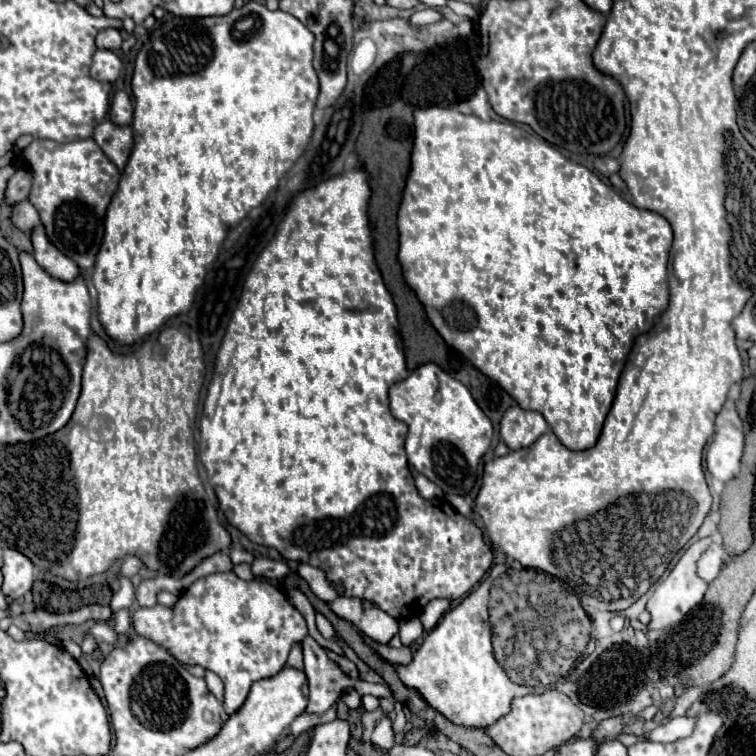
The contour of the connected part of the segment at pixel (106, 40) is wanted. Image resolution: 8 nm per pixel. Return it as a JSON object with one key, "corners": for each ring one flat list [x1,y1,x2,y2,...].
{"corners":[[105,28,97,34,97,48,107,48,107,50,117,50,121,48,121,32,115,28]]}

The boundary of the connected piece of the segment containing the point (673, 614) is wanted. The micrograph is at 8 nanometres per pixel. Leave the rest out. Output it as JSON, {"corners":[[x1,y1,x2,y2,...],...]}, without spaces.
{"corners":[[711,536,697,540,695,544,689,546,689,550,681,556,681,560,677,562,677,566,671,570,671,574,667,576,667,580,653,592,653,596,647,602,647,610,651,614,651,620,647,624,649,630,663,630,663,628,671,628,675,624,679,624,679,620,683,620,683,616,699,604,699,600,703,600,705,590,707,590,707,582,697,574,697,562,701,558,701,554,707,550,707,546,711,544]]}

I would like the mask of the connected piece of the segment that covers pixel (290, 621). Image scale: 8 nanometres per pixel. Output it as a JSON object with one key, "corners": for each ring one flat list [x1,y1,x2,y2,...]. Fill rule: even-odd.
{"corners":[[215,572,195,580,175,606,139,608,133,628,163,644,179,662,215,672,225,686,225,710,233,714,245,702,253,682,273,678,287,662,289,648,303,642,307,624,285,594,267,580,245,582,233,572]]}

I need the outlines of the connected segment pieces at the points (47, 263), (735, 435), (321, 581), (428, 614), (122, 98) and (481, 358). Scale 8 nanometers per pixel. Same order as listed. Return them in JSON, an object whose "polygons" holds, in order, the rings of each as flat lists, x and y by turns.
{"polygons":[[[43,226,35,228,35,232,31,234,31,242,33,242,33,258,37,260,37,264,53,278,63,280,63,282,73,282,79,278,79,268,73,260,67,260,67,256,63,256,45,236]],[[727,400,715,420,715,436,707,448,707,470,727,482,739,474,739,462,743,456,743,420,735,410,735,400]],[[299,564,299,566,297,566,297,574,299,574,303,580,309,582,313,594,315,594,317,598,321,598,323,602,333,602,333,600,339,596,339,594,329,586,327,578,323,576,323,570,319,570,319,568,311,566,311,564]],[[431,600,431,604,427,604,427,608,423,610,421,614,421,624,423,628,429,632,437,622,439,618,445,614,445,610,451,606,449,600]],[[123,90,115,92,113,102,111,102,111,110,109,110,109,118,115,124,131,124,131,120,133,120,133,104,131,104,131,98]],[[456,104,446,108,427,106,415,112,411,172,397,214,401,238,399,262,403,266,405,282,419,296,431,324,437,328,443,340,467,356,485,376,495,380,511,398,517,400,523,410,541,412,565,448,587,450,595,446,601,434,603,422,615,398,619,376,625,368,635,338,649,332,655,326,655,318,667,308,667,260,673,242,671,224,657,212,641,210,625,202,611,186,601,182,595,172,565,157,555,146,537,136,529,126,503,119,484,120,476,115,464,114,457,109]]]}

